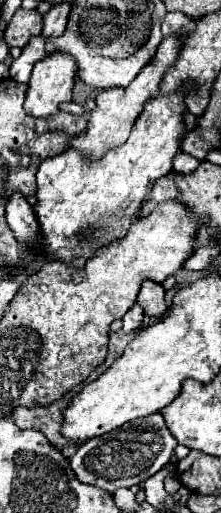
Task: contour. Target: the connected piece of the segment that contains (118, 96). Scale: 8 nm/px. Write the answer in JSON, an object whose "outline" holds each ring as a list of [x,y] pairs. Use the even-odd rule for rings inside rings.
{"outline":[[[178,35],[164,37],[164,41],[158,47],[158,53],[154,55],[154,59],[138,73],[138,77],[126,89],[104,89],[104,91],[100,91],[98,97],[96,97],[96,107],[90,111],[90,119],[88,119],[86,131],[80,137],[74,137],[68,147],[80,151],[88,159],[100,159],[106,151],[122,145],[128,139],[128,135],[130,135],[134,119],[142,113],[144,103],[148,99],[152,99],[154,95],[158,95],[158,85],[162,81],[162,75],[176,61],[178,51],[180,51]]]}

